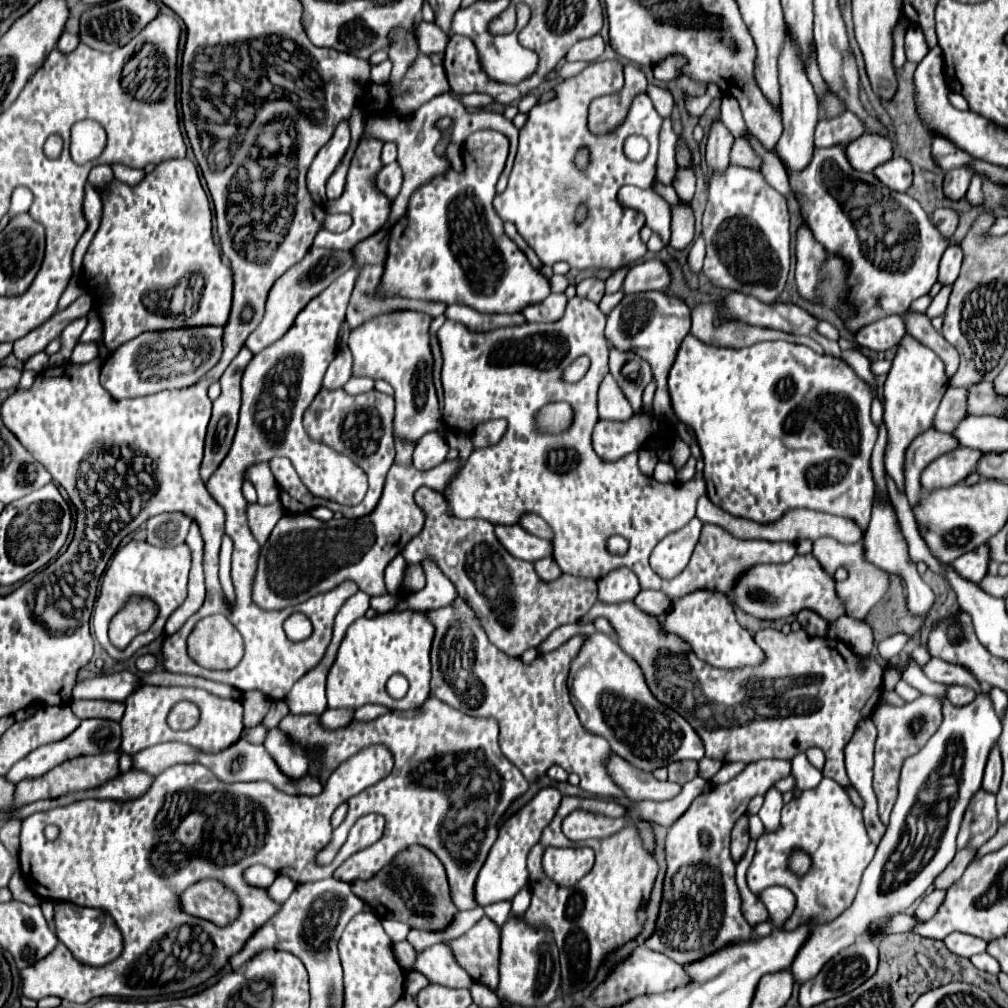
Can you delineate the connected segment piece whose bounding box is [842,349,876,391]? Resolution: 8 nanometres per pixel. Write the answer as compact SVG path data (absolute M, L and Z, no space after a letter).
M856 349L842 351L842 359L844 359L862 379L866 379L866 381L874 387L874 391L876 391L876 381L874 381L874 375L870 373L870 363L868 363L868 359L866 359L862 353L858 353Z

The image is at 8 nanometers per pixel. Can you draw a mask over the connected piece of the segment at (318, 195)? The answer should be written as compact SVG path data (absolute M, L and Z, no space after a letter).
M342 123L338 125L328 145L324 145L318 151L314 163L310 165L306 181L308 181L308 191L312 195L312 201L316 205L326 203L326 181L330 179L330 175L336 171L336 167L344 159L348 145L350 145L350 129L348 129L348 123Z

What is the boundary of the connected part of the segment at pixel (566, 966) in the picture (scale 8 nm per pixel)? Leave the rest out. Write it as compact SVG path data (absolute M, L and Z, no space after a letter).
M564 797L552 823L544 829L542 841L530 851L528 855L528 871L530 871L530 887L532 887L532 903L526 911L526 921L532 925L550 925L554 931L556 945L560 949L562 959L562 993L572 993L580 989L580 977L582 977L582 989L594 979L594 973L600 965L600 961L606 957L606 953L614 951L616 947L624 945L626 941L634 939L640 929L640 911L644 897L650 897L658 865L654 857L646 851L640 831L634 825L628 825L620 829L618 833L610 835L608 839L588 839L580 845L588 845L596 853L596 863L592 867L592 873L582 877L574 887L558 887L552 879L546 877L544 869L540 867L542 849L548 845L554 847L572 847L578 843L572 843L560 829L562 819L574 811L574 809L588 809L600 815L608 817L626 817L628 809L616 801L606 801L598 797Z

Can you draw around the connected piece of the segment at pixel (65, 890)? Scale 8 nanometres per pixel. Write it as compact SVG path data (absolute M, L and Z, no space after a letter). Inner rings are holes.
M368 745L334 771L322 795L306 797L286 795L270 783L224 783L216 779L210 769L198 763L174 765L154 779L154 785L146 795L142 795L142 799L134 799L128 803L84 799L66 807L56 807L46 813L30 815L22 823L20 833L20 863L26 855L24 871L30 889L44 899L72 901L82 907L96 907L106 911L110 917L114 917L124 935L124 951L118 959L104 967L86 967L76 961L64 945L58 945L50 955L22 969L24 995L36 1001L54 995L72 1003L86 1003L94 997L160 999L164 997L164 993L184 993L192 987L206 983L210 977L226 969L230 957L242 951L244 943L280 911L280 903L274 903L268 897L268 889L256 889L252 885L246 885L244 869L256 863L264 863L278 875L282 873L292 877L296 883L312 883L324 877L332 877L338 865L342 865L350 855L358 853L360 849L376 843L384 831L382 815L372 813L360 817L350 829L348 839L334 857L334 861L330 865L318 865L318 851L322 851L332 839L332 811L367 787L378 783L380 779L388 777L392 767L394 757L388 747ZM46 825L58 825L60 833L54 841L48 841L44 837ZM202 879L218 879L232 887L242 901L242 917L226 927L216 927L210 921L202 921L198 917L182 913L178 909L178 895L186 887Z

